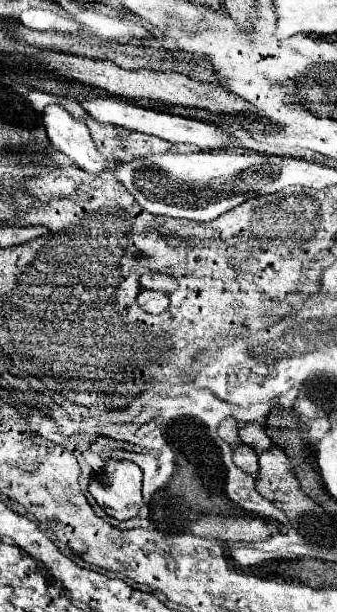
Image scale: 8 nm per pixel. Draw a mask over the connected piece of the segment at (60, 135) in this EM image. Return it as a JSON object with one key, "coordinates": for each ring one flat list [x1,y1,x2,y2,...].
{"coordinates":[[47,105,43,111,43,125,51,145,67,153,83,171,101,173,105,169,105,161,89,141,87,125,75,119,67,109,61,105]]}

